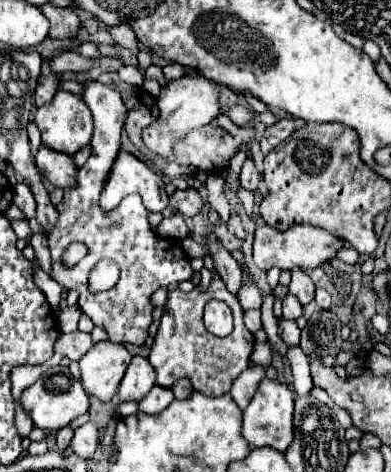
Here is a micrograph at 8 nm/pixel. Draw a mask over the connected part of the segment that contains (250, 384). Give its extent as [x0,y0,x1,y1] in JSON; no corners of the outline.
[230,366,264,410]

